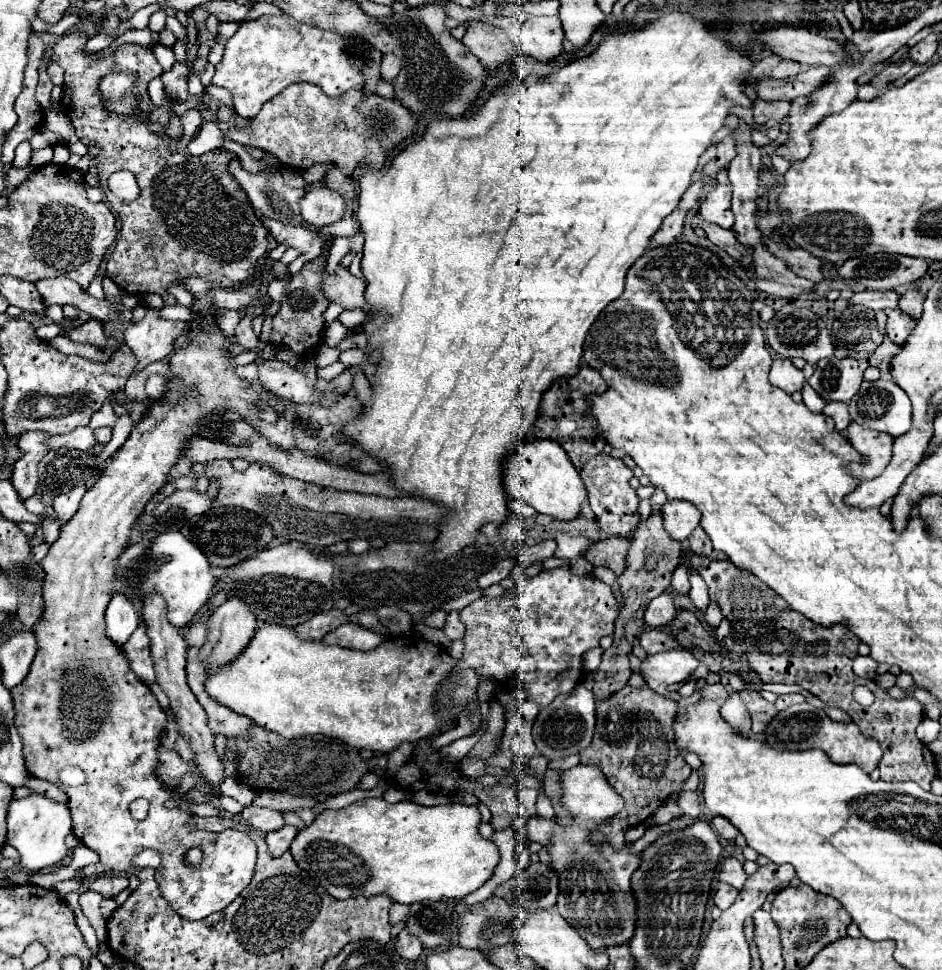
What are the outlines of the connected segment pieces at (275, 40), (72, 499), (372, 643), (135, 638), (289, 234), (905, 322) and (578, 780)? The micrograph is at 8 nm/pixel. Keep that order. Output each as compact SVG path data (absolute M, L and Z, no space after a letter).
M287 14L279 18L273 16L271 22L273 26L263 20L243 22L227 40L223 60L215 66L213 84L223 86L233 94L235 112L239 116L247 120L253 118L269 98L277 96L283 88L295 82L317 84L331 98L365 84L363 72L351 66L351 52L343 48L343 44L353 44L355 36L337 36L333 32L295 22Z
M79 484L79 486L71 488L67 494L61 494L61 496L55 498L53 506L55 506L57 518L59 518L61 522L69 522L69 520L71 520L71 516L73 516L73 514L77 512L77 508L79 508L79 502L81 502L85 490L87 490L85 484Z
M347 622L343 626L339 626L337 630L325 634L323 642L327 646L345 646L345 648L353 648L353 650L373 650L377 648L377 644L381 644L381 634L375 634L359 624Z
M145 624L137 626L131 638L123 644L123 654L139 680L143 680L145 684L155 682L155 670L149 654L149 636L145 632Z
M265 218L263 222L265 222L265 228L271 232L271 236L279 244L297 248L301 252L301 256L305 258L305 262L313 262L319 256L327 258L327 248L331 246L329 236L321 236L303 226L283 226L281 222L271 220L271 218Z
M885 308L885 314L887 314L887 326L885 326L885 332L889 336L889 340L893 344L905 344L905 336L909 336L909 332L913 330L913 324L915 320L905 314L903 310L899 308Z
M579 764L561 772L561 804L573 818L569 826L561 826L555 818L531 816L527 822L529 842L539 842L551 856L551 868L559 878L557 910L577 930L591 948L619 946L633 938L637 924L637 902L633 898L631 874L639 868L641 856L631 854L629 846L615 850L607 842L595 848L587 842L591 832L597 832L601 824L607 824L625 806L623 798L605 780L599 766Z

